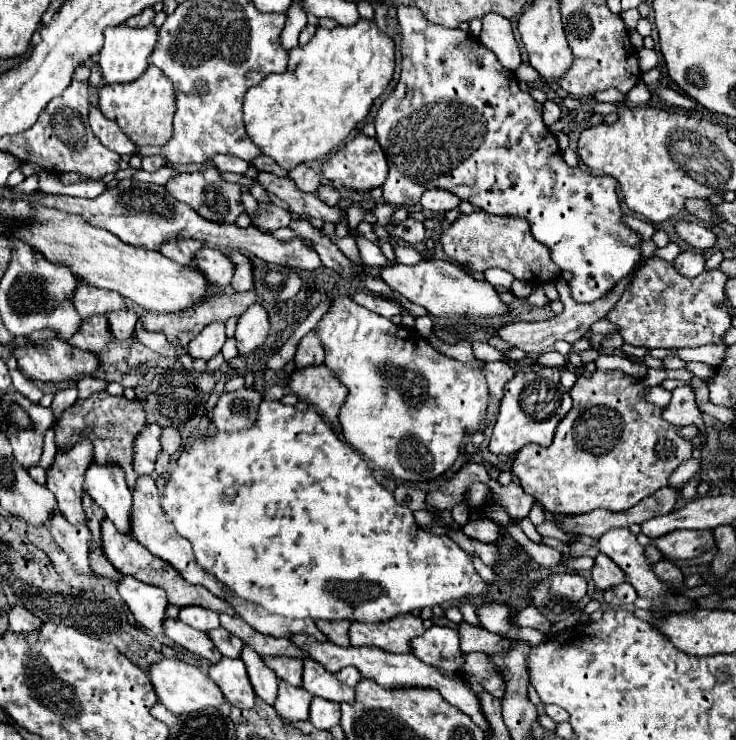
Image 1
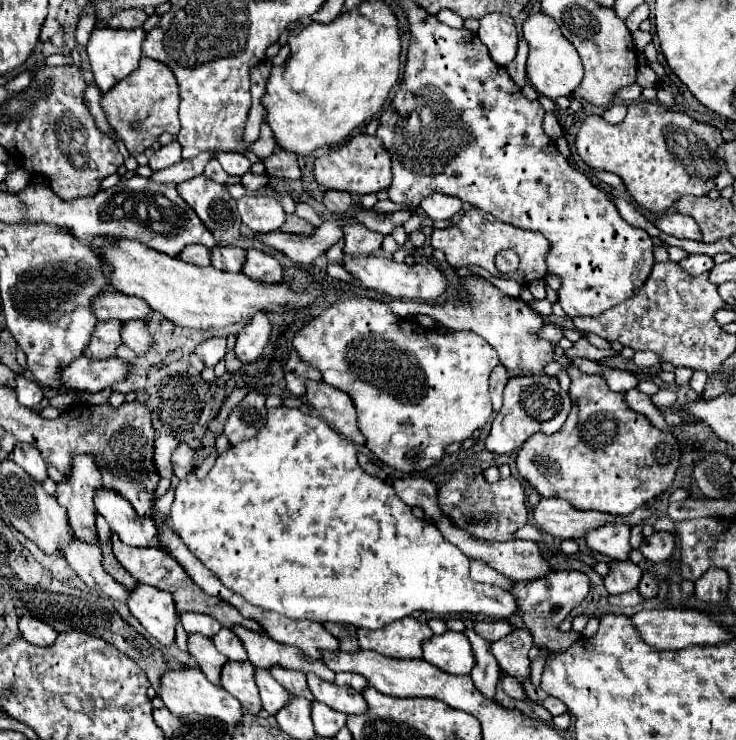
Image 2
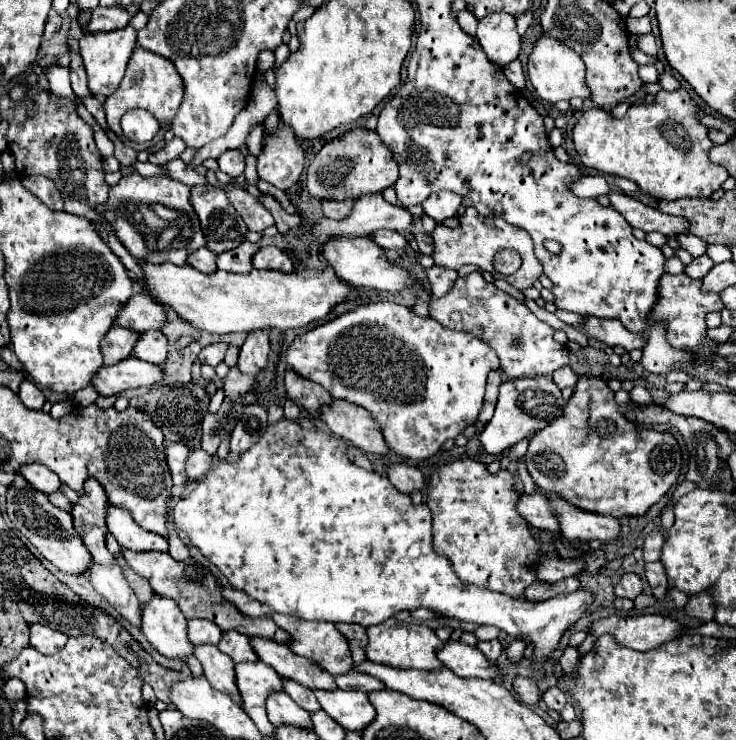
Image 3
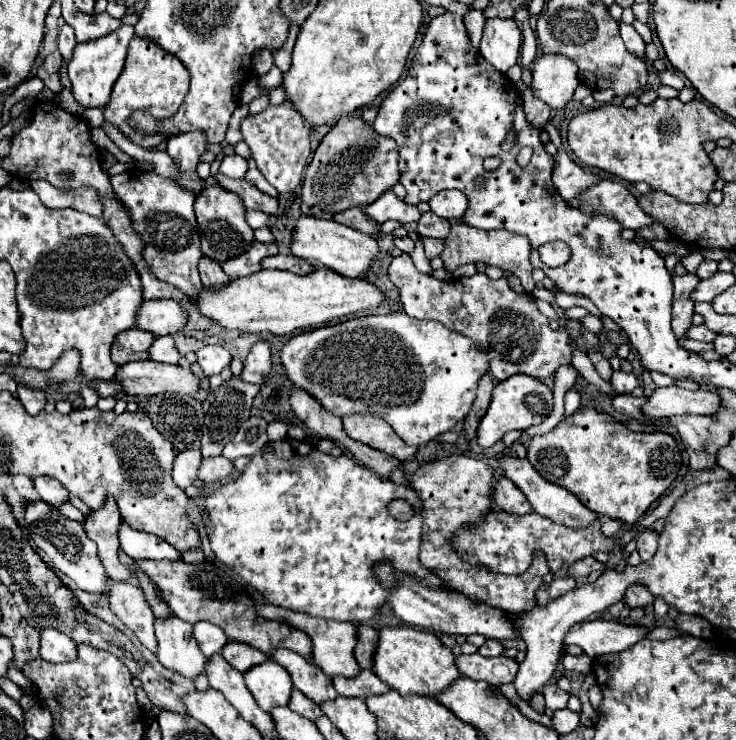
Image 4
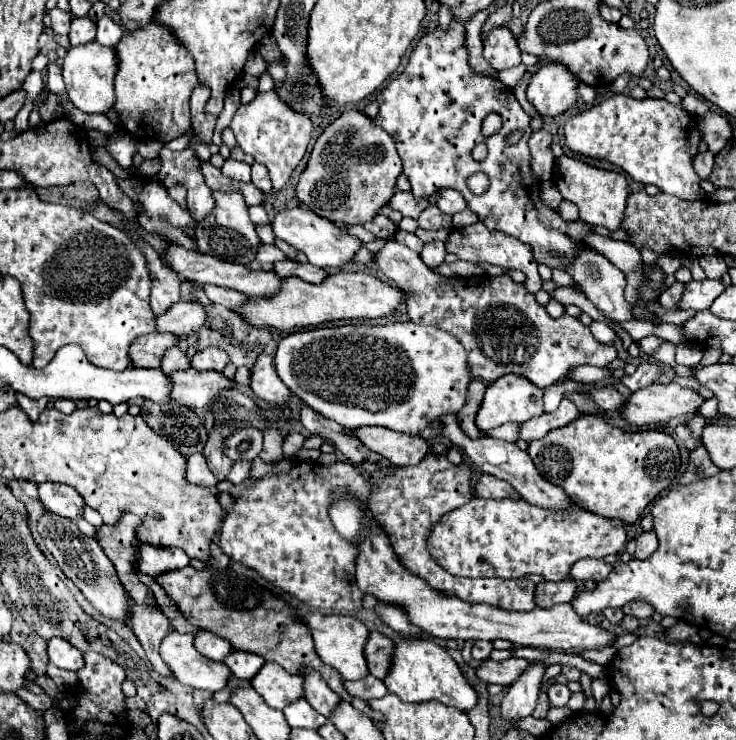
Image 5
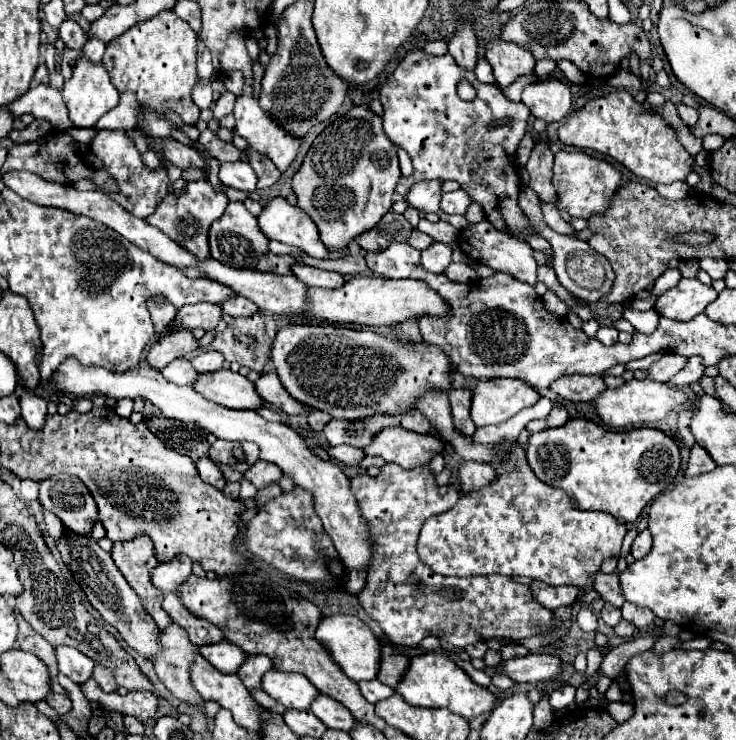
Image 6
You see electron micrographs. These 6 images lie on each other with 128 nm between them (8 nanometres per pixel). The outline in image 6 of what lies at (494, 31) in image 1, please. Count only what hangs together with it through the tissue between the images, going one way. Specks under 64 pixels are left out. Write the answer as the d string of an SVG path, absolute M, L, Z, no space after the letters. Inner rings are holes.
M494 38L486 46L486 60L492 64L496 86L500 90L510 86L520 76L534 74L536 66L536 58L526 48L512 42L502 42L500 38Z

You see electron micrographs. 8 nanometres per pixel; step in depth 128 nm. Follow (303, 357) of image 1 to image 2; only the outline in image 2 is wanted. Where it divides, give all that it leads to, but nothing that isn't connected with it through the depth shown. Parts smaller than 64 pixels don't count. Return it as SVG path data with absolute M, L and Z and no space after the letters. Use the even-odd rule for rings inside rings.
M290 350L288 354L288 360L286 360L286 366L284 366L284 378L286 378L286 384L288 384L288 390L294 394L294 396L304 396L304 386L308 380L316 380L316 382L322 382L322 376L320 372L316 372L316 368L308 368L308 364L304 364L294 350Z

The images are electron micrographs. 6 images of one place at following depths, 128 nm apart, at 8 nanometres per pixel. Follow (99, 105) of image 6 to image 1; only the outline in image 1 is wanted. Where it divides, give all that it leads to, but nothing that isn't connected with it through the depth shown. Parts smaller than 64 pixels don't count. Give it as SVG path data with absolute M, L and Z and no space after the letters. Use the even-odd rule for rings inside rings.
M114 26L104 30L104 46L98 52L98 64L102 68L102 78L106 84L112 82L132 82L144 70L148 68L150 54L154 50L158 38L158 28L156 26L146 26L146 28L128 28L128 26Z

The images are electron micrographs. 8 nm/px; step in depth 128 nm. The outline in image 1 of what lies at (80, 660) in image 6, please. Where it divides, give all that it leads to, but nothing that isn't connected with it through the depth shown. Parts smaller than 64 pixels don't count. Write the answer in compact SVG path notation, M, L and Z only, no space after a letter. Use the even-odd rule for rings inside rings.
M14 606L10 612L10 632L36 632L42 626L42 620L36 618L34 614L30 614L26 608L22 606Z

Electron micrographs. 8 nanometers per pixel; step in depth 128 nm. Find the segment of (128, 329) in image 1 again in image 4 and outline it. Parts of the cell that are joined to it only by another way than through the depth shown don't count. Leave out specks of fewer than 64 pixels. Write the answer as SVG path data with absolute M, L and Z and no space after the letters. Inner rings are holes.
M160 336L154 340L150 348L150 358L154 362L164 362L164 364L180 364L180 352L176 352L176 344L172 336Z

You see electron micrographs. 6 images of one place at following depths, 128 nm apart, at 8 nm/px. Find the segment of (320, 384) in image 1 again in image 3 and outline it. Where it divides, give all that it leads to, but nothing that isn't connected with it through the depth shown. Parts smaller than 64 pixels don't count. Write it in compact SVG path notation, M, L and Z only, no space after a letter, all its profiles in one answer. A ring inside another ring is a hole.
M332 400L330 406L322 408L322 420L332 430L334 436L338 436L338 438L346 440L348 444L364 450L366 454L388 454L390 452L382 432L380 432L380 426L376 424L376 420L372 420L372 414L368 410L364 410L362 406L348 404L344 400Z

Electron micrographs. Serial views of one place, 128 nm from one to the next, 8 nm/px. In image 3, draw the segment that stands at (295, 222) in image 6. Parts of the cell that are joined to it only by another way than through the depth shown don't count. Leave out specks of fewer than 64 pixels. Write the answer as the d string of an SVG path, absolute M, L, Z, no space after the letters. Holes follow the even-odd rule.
M332 236L332 240L328 240L328 244L322 246L322 256L328 262L328 266L334 268L336 276L340 276L340 280L356 288L376 288L376 290L398 292L402 288L416 286L416 280L408 272L392 266L386 260L384 250L374 240L368 240L368 236Z

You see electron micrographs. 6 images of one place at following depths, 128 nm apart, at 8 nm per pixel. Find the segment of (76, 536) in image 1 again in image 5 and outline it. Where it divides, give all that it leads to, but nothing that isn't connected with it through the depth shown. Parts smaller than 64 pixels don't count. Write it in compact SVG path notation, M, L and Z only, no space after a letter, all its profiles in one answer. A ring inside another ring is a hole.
M132 602L130 614L132 614L132 626L130 628L138 636L152 668L164 678L174 678L168 664L164 664L164 660L158 652L164 636L174 630L172 624L168 624L168 618L164 616L164 612L160 612L160 608L156 608L154 604L146 606L146 604Z

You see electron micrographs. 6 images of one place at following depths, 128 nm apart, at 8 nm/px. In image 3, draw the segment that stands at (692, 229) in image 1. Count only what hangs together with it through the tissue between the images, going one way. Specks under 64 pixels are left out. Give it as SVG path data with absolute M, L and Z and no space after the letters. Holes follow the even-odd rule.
M610 192L608 198L612 208L616 208L632 228L640 228L644 232L660 232L664 236L684 234L688 230L688 222L684 218L662 214L632 196L626 196L622 192Z

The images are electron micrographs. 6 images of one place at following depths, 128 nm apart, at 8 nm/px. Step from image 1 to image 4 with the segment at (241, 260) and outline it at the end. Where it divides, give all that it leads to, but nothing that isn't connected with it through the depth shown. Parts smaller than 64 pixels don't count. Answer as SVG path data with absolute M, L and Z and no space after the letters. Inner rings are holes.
M278 254L270 256L262 262L262 268L272 268L272 270L288 270L292 274L310 274L314 272L314 266L308 264L302 258L296 258L292 254Z

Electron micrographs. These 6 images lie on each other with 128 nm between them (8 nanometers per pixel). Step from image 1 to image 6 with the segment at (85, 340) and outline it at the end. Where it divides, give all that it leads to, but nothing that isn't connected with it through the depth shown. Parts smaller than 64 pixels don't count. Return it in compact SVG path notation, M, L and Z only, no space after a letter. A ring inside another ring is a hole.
M170 332L162 336L150 350L148 350L148 364L156 370L164 370L168 362L176 358L184 358L186 354L198 350L198 340L192 332Z

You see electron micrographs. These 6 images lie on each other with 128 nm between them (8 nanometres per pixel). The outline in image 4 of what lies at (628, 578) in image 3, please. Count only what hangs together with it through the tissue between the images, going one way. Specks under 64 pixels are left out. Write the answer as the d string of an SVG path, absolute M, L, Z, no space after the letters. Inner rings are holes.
M634 584L634 586L630 586L630 588L626 590L624 604L626 604L628 608L648 608L648 606L654 604L654 598L652 598L652 594L650 594L644 586Z

